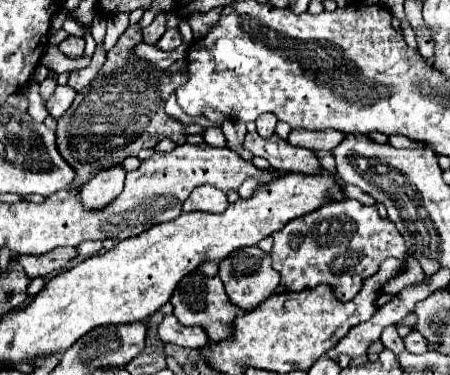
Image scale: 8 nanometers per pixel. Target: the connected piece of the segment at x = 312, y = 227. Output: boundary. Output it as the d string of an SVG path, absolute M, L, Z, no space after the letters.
M343 200L321 206L315 214L287 222L283 230L273 234L273 250L269 256L271 266L281 274L281 286L287 290L301 292L315 288L317 284L327 284L335 290L339 300L349 302L361 290L363 280L379 272L385 258L393 256L401 260L403 270L407 270L407 254L403 236L389 218L379 216L377 206L363 206L357 200Z

